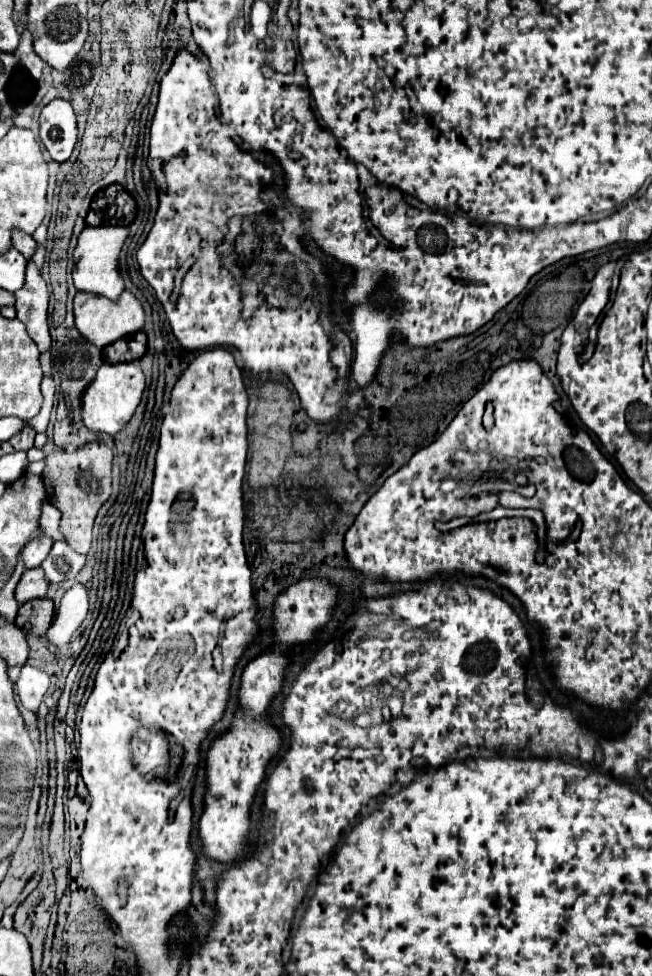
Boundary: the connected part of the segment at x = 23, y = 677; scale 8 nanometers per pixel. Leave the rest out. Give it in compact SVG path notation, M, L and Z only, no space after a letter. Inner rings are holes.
M25 664L21 668L21 674L19 674L19 680L15 682L15 686L17 686L17 694L19 694L21 704L27 710L35 712L43 700L43 694L49 688L49 676L43 670Z

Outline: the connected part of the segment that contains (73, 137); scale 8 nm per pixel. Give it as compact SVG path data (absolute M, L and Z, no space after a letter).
M51 100L39 116L39 136L53 160L65 162L77 142L75 112L67 100Z

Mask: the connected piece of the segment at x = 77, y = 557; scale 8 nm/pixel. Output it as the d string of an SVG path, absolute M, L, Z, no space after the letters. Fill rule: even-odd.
M55 542L41 568L45 570L49 582L59 584L63 580L75 578L77 572L83 568L83 564L85 564L83 554L75 552L67 542Z

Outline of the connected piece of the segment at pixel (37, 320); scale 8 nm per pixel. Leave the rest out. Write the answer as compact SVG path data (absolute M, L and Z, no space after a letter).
M27 260L25 284L15 292L15 310L17 318L25 324L27 334L35 340L41 352L45 352L51 344L49 328L47 328L47 304L49 304L49 288L37 270L33 260Z

